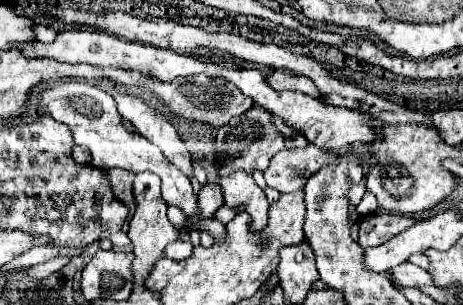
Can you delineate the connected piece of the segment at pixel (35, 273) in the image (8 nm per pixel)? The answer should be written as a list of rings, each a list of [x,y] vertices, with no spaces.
[[[58,256],[58,258],[54,258],[54,260],[44,262],[44,264],[28,266],[28,268],[24,268],[22,272],[24,272],[26,276],[30,276],[32,280],[42,280],[42,278],[48,278],[52,272],[60,270],[60,268],[66,266],[66,264],[68,264],[68,258],[66,258],[66,256]]]

